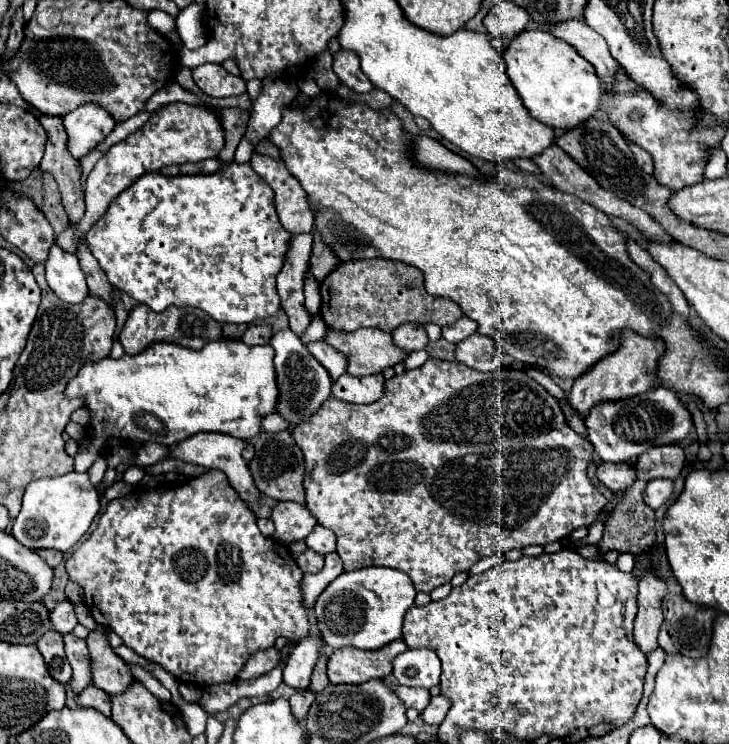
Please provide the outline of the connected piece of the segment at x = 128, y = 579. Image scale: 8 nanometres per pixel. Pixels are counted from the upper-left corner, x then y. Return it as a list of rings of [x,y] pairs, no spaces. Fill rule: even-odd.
[[[208,470],[210,474],[192,478],[178,486],[164,486],[158,490],[140,490],[136,488],[132,494],[116,498],[108,504],[108,510],[102,514],[98,528],[88,536],[86,542],[80,544],[80,548],[66,560],[66,572],[70,580],[80,584],[84,588],[84,602],[90,608],[94,620],[110,630],[114,630],[124,644],[134,650],[136,654],[148,658],[150,662],[156,662],[164,666],[170,674],[174,674],[180,682],[190,682],[198,686],[212,686],[222,682],[232,682],[244,662],[250,654],[258,650],[266,650],[274,646],[274,640],[278,636],[284,636],[288,640],[298,642],[308,634],[308,612],[302,606],[300,598],[300,580],[302,572],[298,564],[288,556],[288,548],[274,542],[272,538],[262,536],[262,532],[256,526],[256,516],[246,508],[246,504],[238,498],[234,488],[228,484],[222,470]]]

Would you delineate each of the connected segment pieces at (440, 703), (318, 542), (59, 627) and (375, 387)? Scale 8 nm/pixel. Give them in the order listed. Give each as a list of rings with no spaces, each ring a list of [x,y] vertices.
[[[436,696],[422,710],[422,720],[426,724],[440,724],[440,720],[444,720],[446,712],[448,712],[448,700],[444,700],[444,696]]]
[[[316,526],[308,538],[306,538],[306,544],[310,550],[314,552],[320,552],[320,554],[328,554],[328,552],[334,552],[336,550],[336,536],[332,530],[324,528],[324,526]]]
[[[64,600],[64,602],[56,604],[56,608],[50,614],[50,620],[52,620],[52,628],[56,632],[60,632],[60,634],[72,632],[72,628],[78,624],[74,604],[70,600]]]
[[[342,374],[332,386],[332,396],[354,404],[370,404],[370,402],[376,402],[378,396],[382,396],[382,390],[384,390],[382,374],[360,376],[360,378]]]

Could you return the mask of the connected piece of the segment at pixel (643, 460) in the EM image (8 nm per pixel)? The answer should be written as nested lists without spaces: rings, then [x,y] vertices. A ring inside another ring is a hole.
[[[670,444],[670,446],[658,446],[644,452],[636,460],[634,468],[638,470],[638,476],[642,472],[646,480],[652,480],[652,478],[674,480],[682,472],[684,462],[686,462],[684,450],[678,444]]]

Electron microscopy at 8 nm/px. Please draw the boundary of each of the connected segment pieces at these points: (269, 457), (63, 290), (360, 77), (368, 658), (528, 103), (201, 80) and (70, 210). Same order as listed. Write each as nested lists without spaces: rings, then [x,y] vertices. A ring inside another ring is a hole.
[[[288,430],[276,432],[276,436],[268,432],[260,432],[252,440],[252,444],[256,448],[256,454],[248,466],[250,466],[256,488],[274,500],[292,500],[298,504],[306,504],[306,490],[302,484],[304,482],[304,454],[300,446],[296,444],[296,440],[292,438],[292,434]]]
[[[52,244],[46,260],[46,280],[56,296],[68,304],[80,304],[88,296],[86,276],[78,266],[74,254],[62,250],[58,244]]]
[[[340,50],[334,56],[334,72],[340,78],[340,82],[352,88],[354,92],[362,94],[372,90],[372,84],[368,84],[368,78],[364,76],[364,72],[360,72],[360,58],[352,56],[352,52]]]
[[[394,640],[380,650],[360,650],[360,648],[338,648],[328,656],[328,678],[330,684],[362,684],[372,678],[386,678],[392,674],[392,662],[398,654],[406,652],[404,640]]]
[[[526,30],[516,36],[504,52],[506,74],[518,90],[528,112],[554,130],[572,130],[600,112],[604,88],[592,64],[588,64],[570,44],[556,40],[542,30]]]
[[[202,64],[192,70],[194,82],[200,86],[202,92],[226,98],[226,96],[238,96],[246,92],[246,82],[242,76],[230,74],[222,64]]]
[[[46,116],[40,118],[40,122],[48,132],[48,148],[40,168],[56,178],[68,222],[70,226],[76,226],[84,216],[84,192],[80,184],[82,164],[68,152],[68,134],[62,124],[62,116]]]

